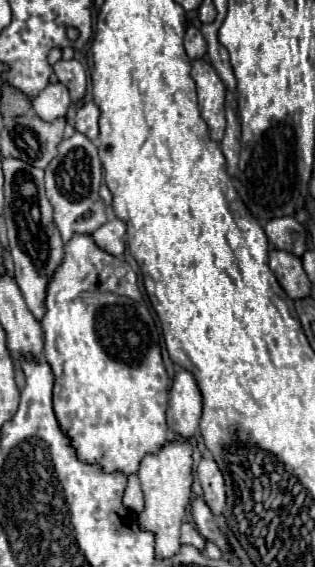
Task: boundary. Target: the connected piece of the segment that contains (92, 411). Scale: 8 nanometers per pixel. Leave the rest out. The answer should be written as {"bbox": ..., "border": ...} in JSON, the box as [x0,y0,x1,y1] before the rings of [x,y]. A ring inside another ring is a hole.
{"bbox":[41,233,167,475],"border":[[[75,233],[69,243],[65,243],[63,247],[65,257],[61,261],[61,265],[55,269],[49,285],[47,285],[47,297],[45,297],[45,315],[41,319],[41,327],[45,333],[45,361],[51,365],[53,375],[55,375],[55,387],[53,387],[53,407],[55,407],[55,415],[59,419],[61,429],[71,437],[71,445],[75,445],[75,451],[79,453],[81,461],[87,463],[99,463],[103,465],[103,469],[107,471],[123,471],[125,475],[131,475],[139,469],[141,459],[145,457],[145,453],[155,453],[159,451],[165,443],[165,411],[167,411],[167,371],[161,359],[161,347],[159,347],[159,333],[155,327],[153,317],[149,319],[149,309],[139,293],[139,285],[137,285],[137,275],[131,269],[131,265],[123,259],[117,259],[113,255],[109,255],[107,251],[99,249],[93,241],[93,237],[89,233]]]}

